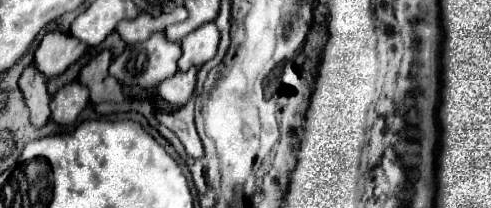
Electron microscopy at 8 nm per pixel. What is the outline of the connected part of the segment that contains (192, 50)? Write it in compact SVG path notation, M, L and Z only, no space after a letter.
M207 22L197 30L193 30L191 34L187 34L181 42L183 56L179 58L179 70L189 70L191 66L199 68L205 62L209 62L217 54L219 38L221 34L215 22Z

